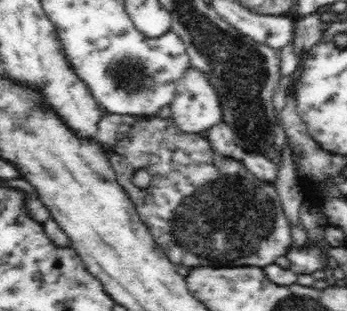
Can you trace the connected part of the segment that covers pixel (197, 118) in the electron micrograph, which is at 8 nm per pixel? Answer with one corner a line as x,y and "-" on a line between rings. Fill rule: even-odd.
191,66
181,76
171,107
171,118
185,133
203,134
223,121
218,92
207,76

